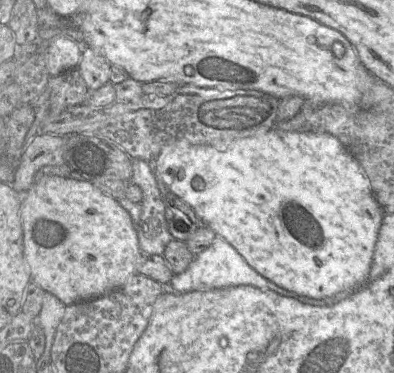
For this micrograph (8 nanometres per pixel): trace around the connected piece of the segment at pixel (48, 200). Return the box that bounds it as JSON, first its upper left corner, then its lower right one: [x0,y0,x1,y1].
[20,176,141,306]

